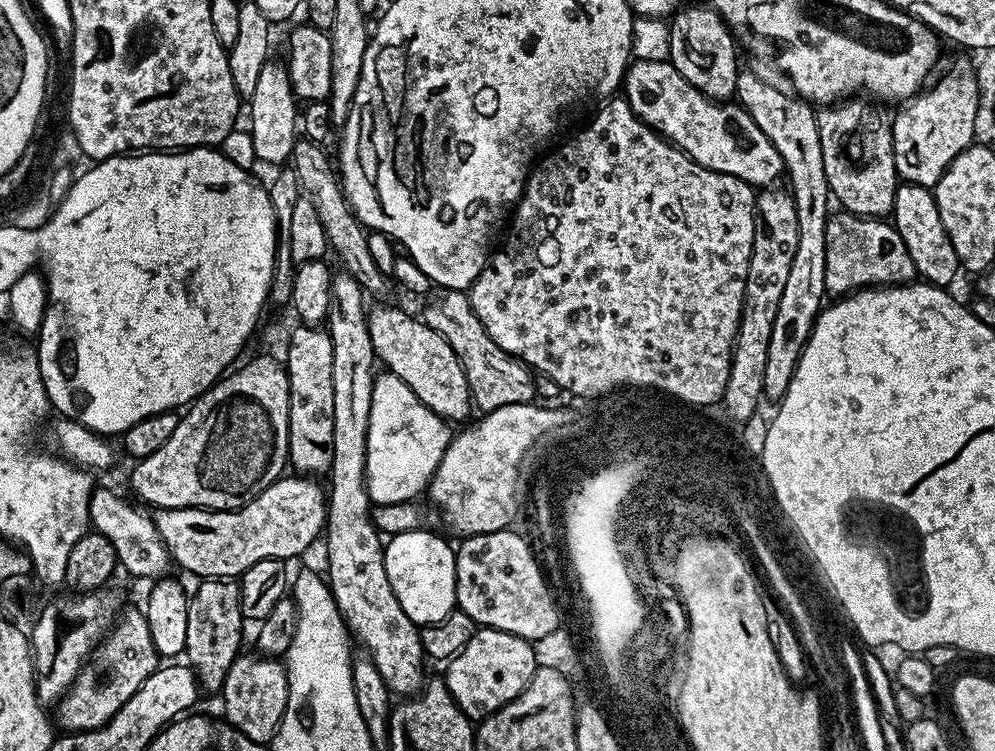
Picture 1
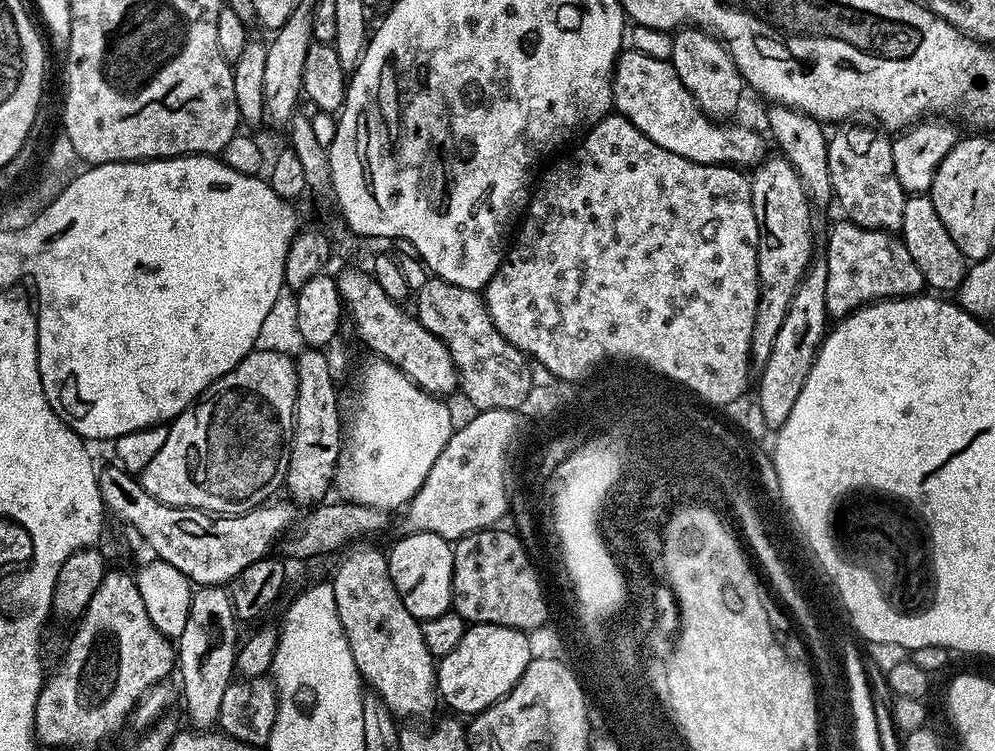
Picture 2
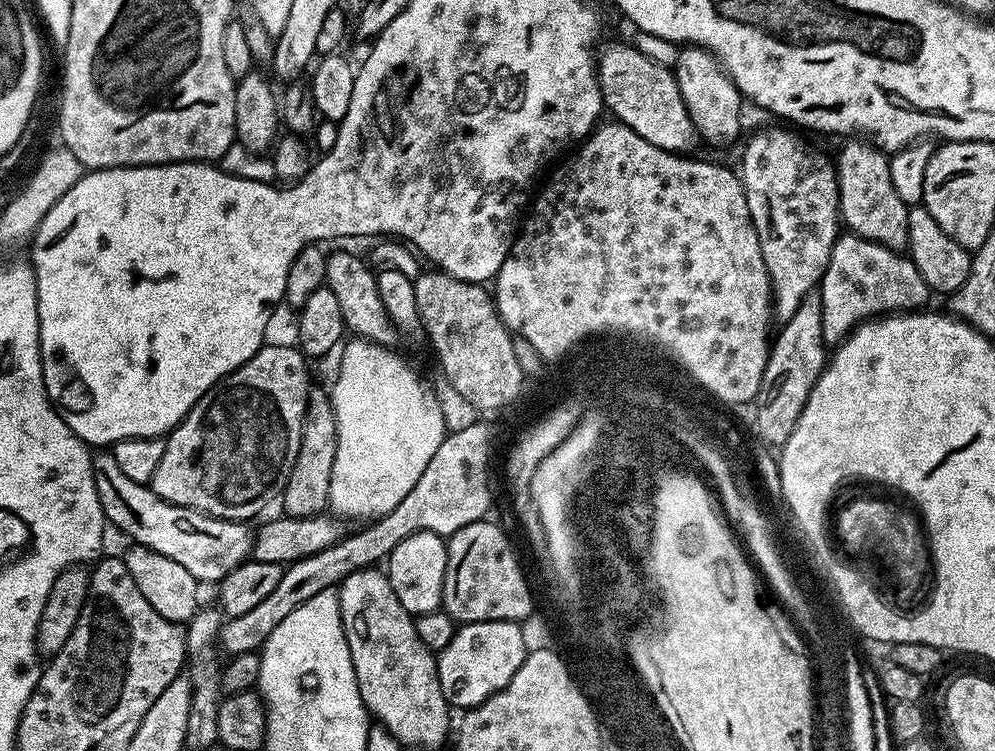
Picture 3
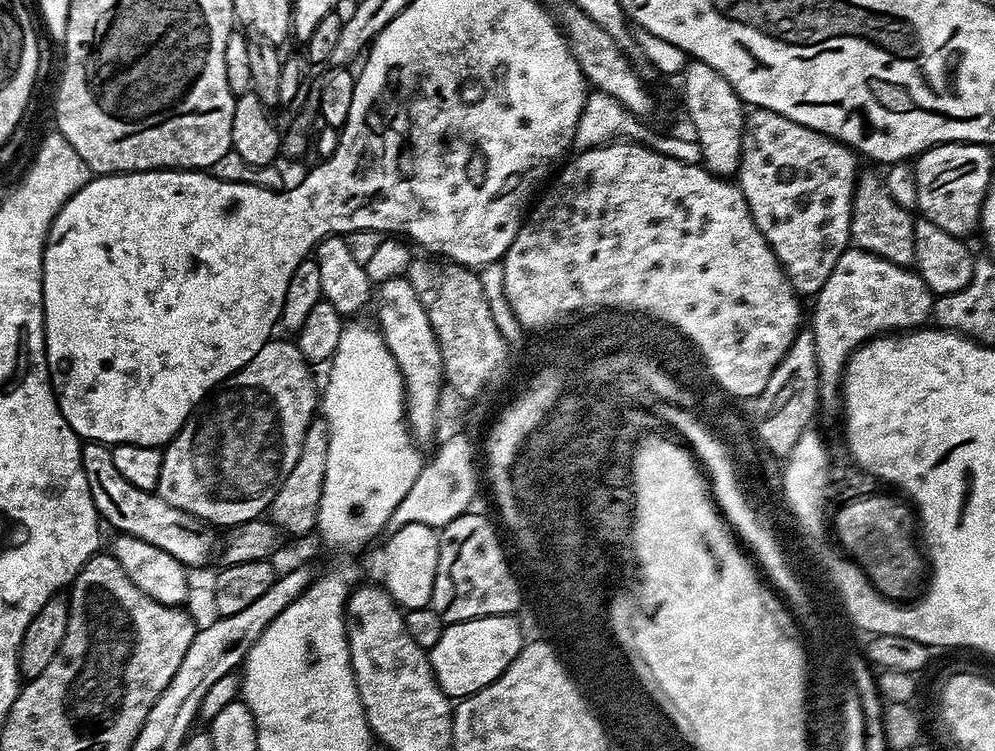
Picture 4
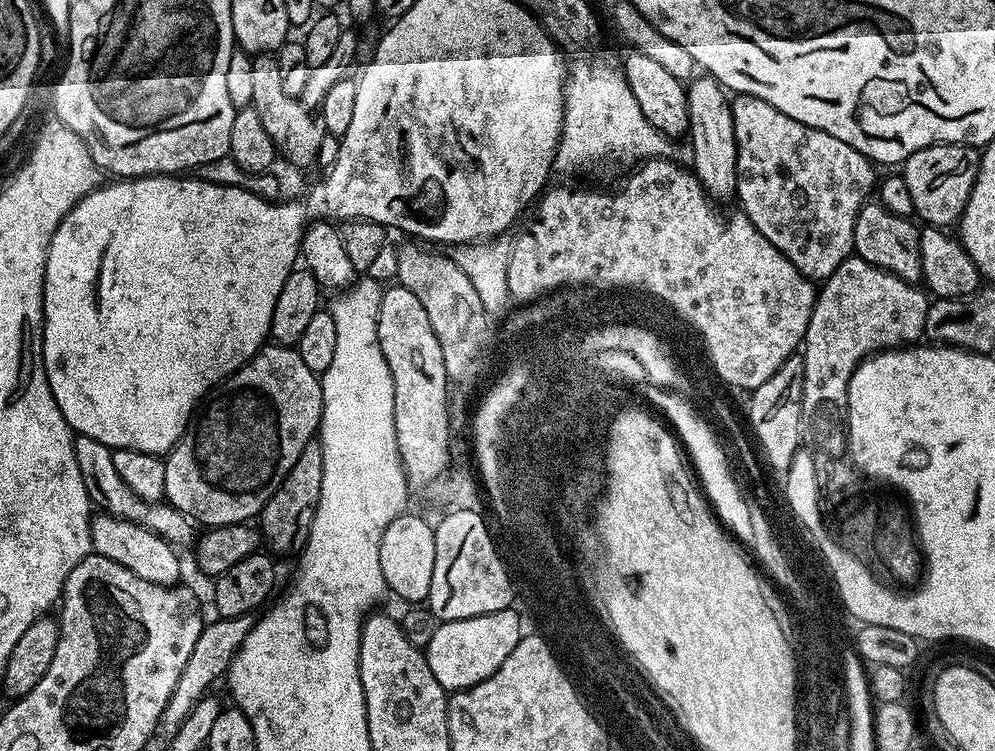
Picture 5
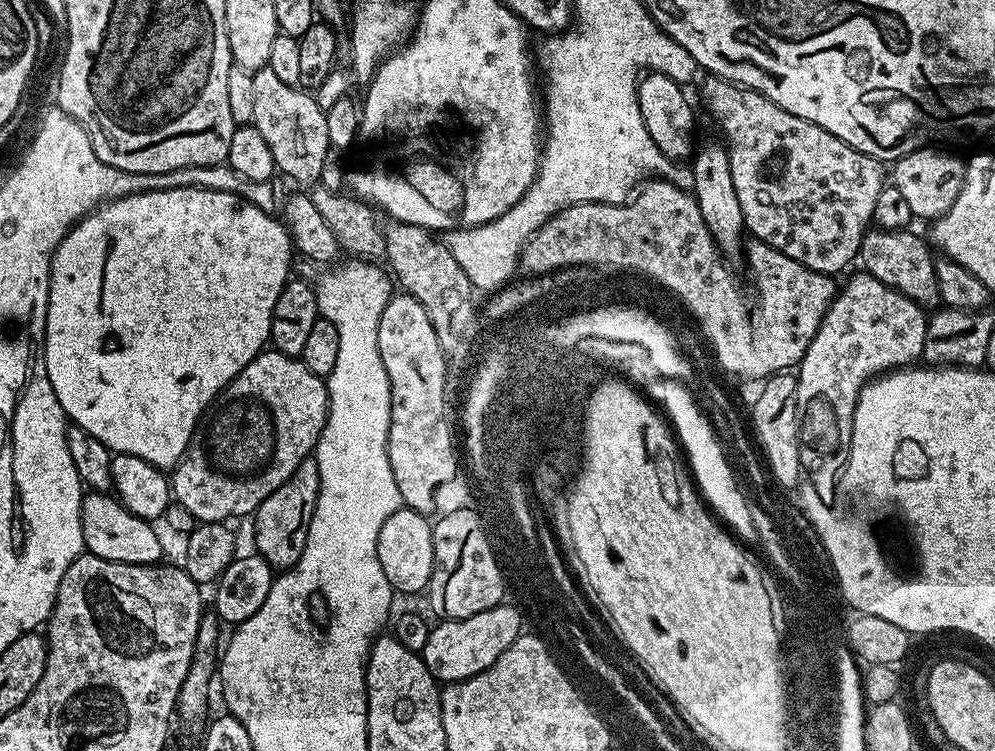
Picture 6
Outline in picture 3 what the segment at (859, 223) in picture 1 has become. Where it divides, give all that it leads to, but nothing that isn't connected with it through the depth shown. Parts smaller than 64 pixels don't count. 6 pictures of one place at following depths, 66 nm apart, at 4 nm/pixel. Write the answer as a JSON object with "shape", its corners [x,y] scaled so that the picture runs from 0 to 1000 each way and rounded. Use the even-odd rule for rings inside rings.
{"shape":[[[854,308],[838,322],[822,387],[826,397],[826,445],[832,461],[845,457],[860,433],[870,426],[928,411],[935,395],[933,377],[909,336],[899,336]]]}

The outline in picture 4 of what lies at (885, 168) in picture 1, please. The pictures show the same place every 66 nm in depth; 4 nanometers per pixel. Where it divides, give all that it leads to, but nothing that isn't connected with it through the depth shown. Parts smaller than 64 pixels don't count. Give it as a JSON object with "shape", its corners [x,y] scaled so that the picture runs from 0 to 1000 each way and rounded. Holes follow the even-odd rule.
{"shape":[[[882,228],[863,230],[860,256],[856,260],[856,289],[854,290],[855,324],[879,341],[890,344],[908,357],[917,357],[921,349],[921,318],[919,317],[919,288],[912,277],[903,274],[890,253],[887,233]]]}

